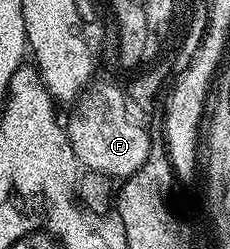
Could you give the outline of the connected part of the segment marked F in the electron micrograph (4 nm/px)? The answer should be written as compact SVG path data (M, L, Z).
M92 82L74 104L75 112L72 113L71 120L66 120L65 123L67 136L73 145L73 153L86 170L105 173L112 181L122 181L137 173L141 165L145 165L145 157L149 157L151 148L151 131L140 120L129 117L122 86L114 87L111 83L99 82Z

